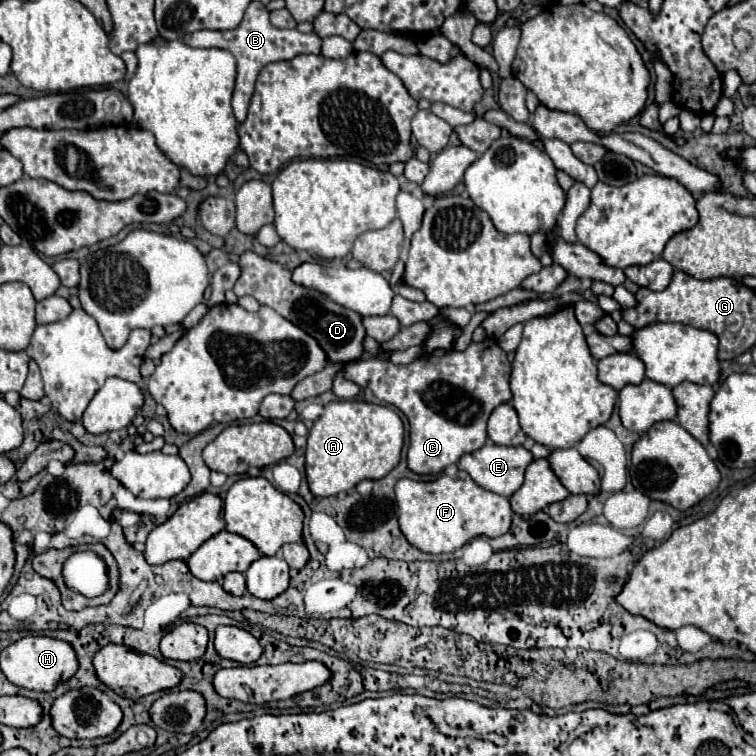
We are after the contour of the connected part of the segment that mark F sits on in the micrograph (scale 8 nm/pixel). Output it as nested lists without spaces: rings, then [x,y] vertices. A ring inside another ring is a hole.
[[[465,471],[455,477],[439,475],[435,481],[401,479],[395,485],[399,525],[405,539],[425,553],[451,553],[477,535],[499,537],[511,527],[511,505],[507,497],[479,487]]]

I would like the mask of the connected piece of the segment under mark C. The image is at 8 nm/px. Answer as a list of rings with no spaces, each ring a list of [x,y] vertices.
[[[485,337],[479,343],[471,343],[465,351],[447,351],[447,355],[423,355],[417,361],[409,365],[395,365],[387,359],[369,357],[361,359],[357,363],[351,363],[345,367],[345,377],[355,381],[361,387],[367,387],[379,397],[381,401],[387,401],[389,405],[395,405],[405,413],[409,419],[409,451],[407,451],[407,463],[413,473],[419,475],[437,475],[447,465],[453,465],[461,459],[461,455],[477,451],[487,441],[487,419],[491,411],[503,403],[509,403],[513,393],[509,389],[509,375],[511,375],[511,363],[507,359],[507,353],[499,347],[495,339]]]

